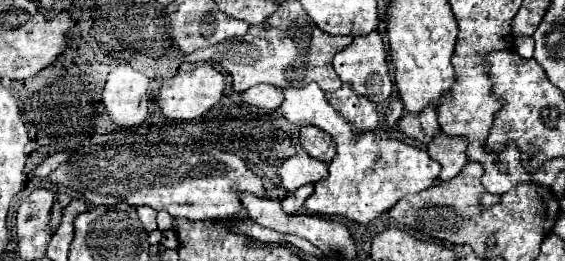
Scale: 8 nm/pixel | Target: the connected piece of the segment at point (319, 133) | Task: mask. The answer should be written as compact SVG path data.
M314 126L300 128L300 144L308 156L312 156L320 162L326 162L326 164L332 162L334 152L336 152L336 144L334 144L332 136Z

